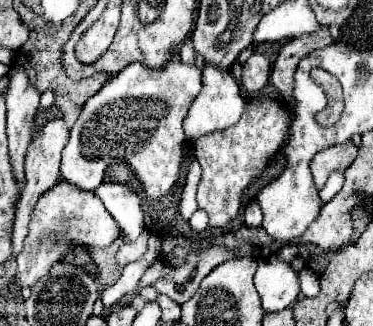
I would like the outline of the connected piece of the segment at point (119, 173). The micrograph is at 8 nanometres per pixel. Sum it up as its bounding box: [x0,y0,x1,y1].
[104,163,138,187]

